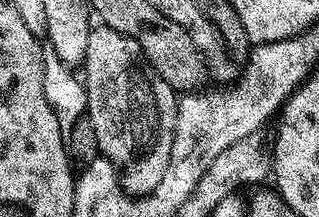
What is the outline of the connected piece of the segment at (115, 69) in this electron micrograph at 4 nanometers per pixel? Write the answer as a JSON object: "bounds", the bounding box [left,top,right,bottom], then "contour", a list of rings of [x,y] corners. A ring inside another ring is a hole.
{"bounds":[82,26,178,196],"contour":[[[103,26],[93,27],[90,42],[86,42],[86,58],[82,65],[82,83],[87,89],[86,115],[94,126],[98,138],[100,156],[110,161],[120,177],[120,184],[130,196],[148,196],[162,182],[166,166],[170,162],[170,150],[176,133],[176,105],[178,93],[148,64],[138,42],[118,30]]]}

